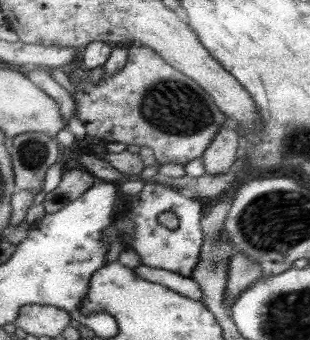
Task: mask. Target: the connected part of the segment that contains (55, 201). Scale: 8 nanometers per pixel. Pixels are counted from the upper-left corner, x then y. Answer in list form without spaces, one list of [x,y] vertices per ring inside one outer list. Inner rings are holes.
[[[70,169],[63,172],[59,185],[51,192],[42,194],[39,201],[50,214],[68,206],[97,182],[96,176],[88,170]]]

